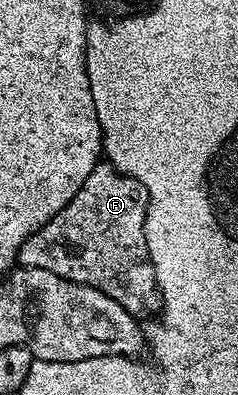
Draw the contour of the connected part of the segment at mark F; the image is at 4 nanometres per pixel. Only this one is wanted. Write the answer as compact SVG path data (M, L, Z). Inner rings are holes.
M99 164L91 172L91 176L87 176L83 188L75 192L75 196L66 206L21 245L17 262L21 266L43 268L47 272L55 272L55 276L63 276L63 280L95 288L111 296L111 300L123 304L123 308L127 308L131 315L156 315L161 308L161 294L157 291L155 268L147 252L146 199L147 192L137 190L137 186L133 186L133 182L127 182L125 175L119 173L114 166Z

